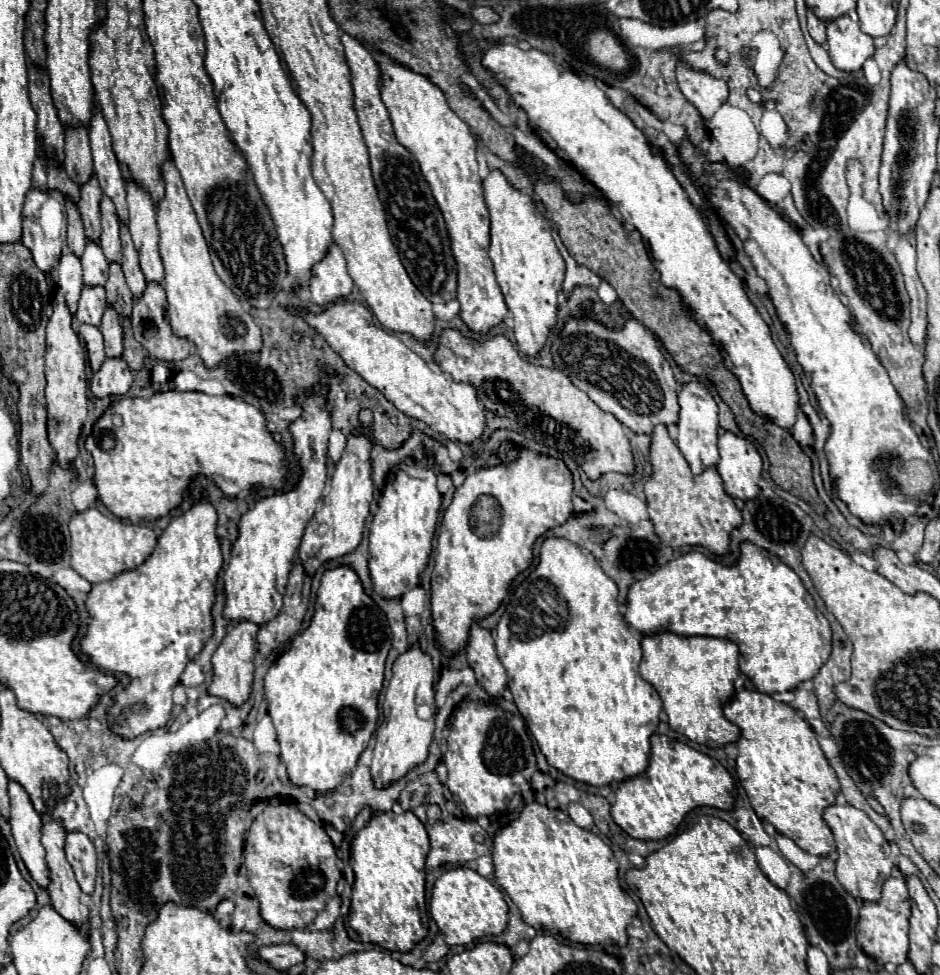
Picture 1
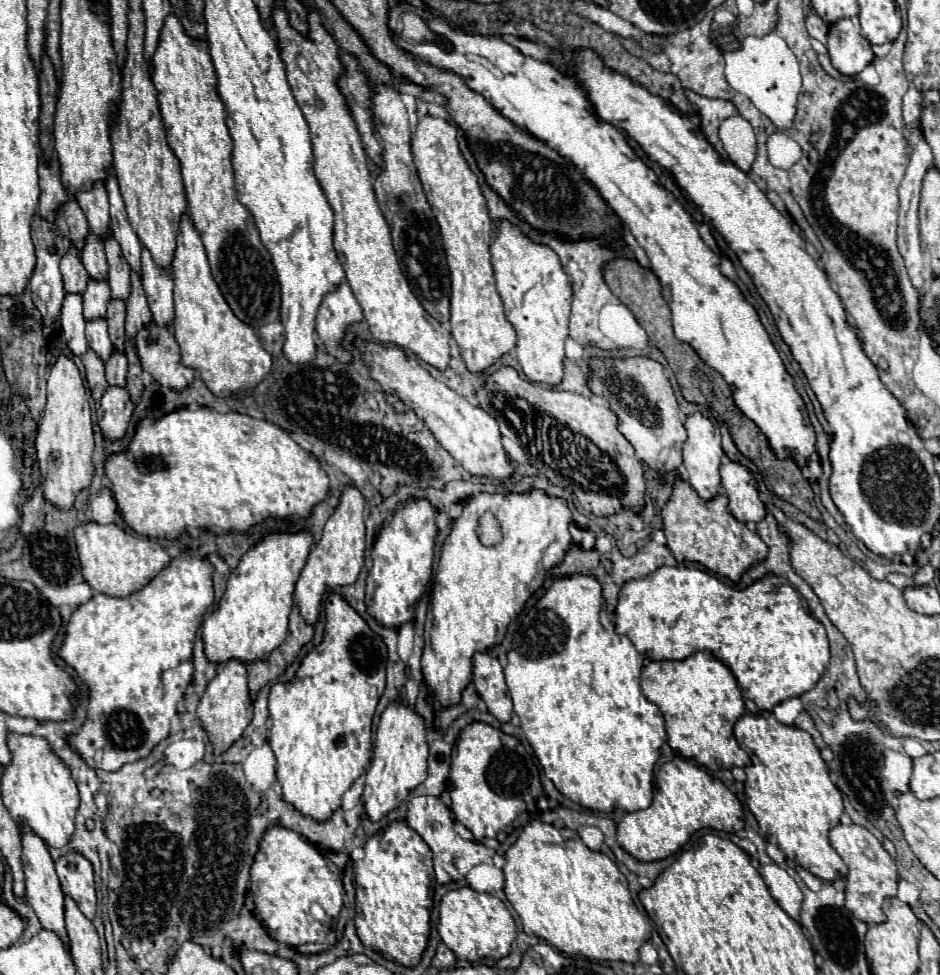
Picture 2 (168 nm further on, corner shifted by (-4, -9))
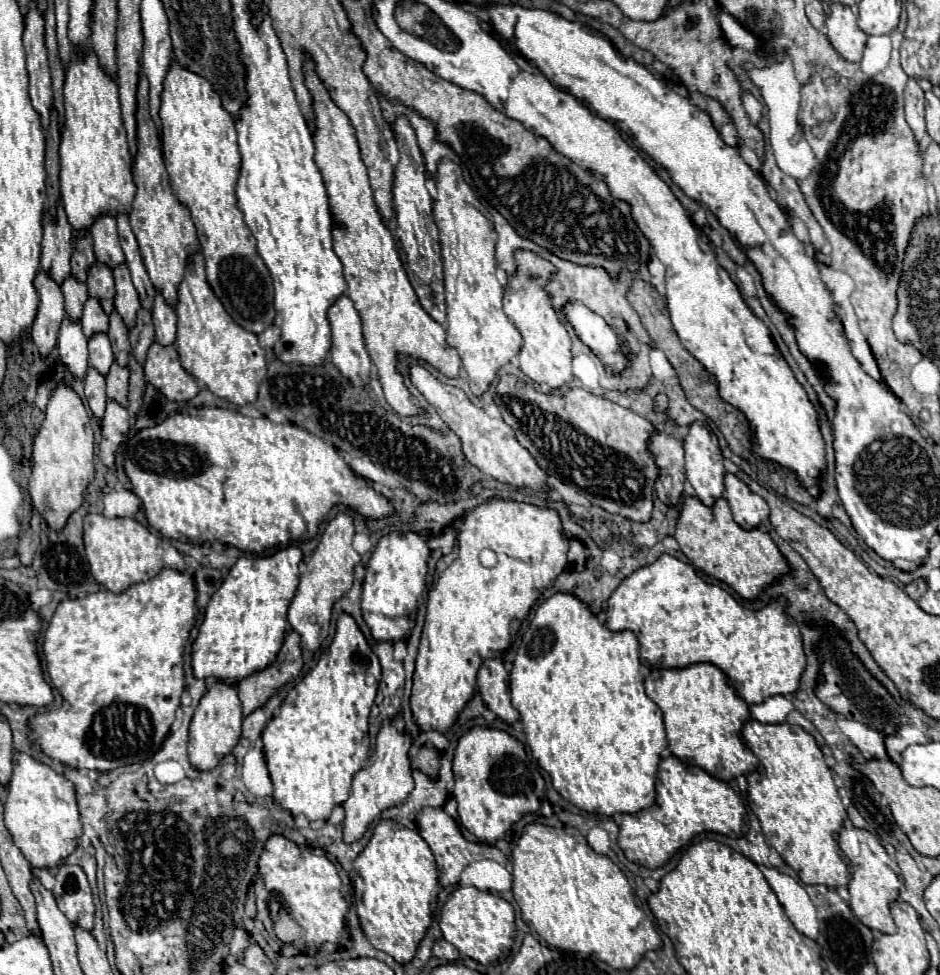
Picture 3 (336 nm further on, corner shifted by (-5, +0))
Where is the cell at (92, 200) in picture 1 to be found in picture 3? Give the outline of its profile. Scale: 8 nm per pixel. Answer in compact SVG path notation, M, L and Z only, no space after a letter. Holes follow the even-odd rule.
M95 262L89 268L87 288L91 296L97 296L101 304L105 304L105 312L109 314L113 310L113 274L107 264Z

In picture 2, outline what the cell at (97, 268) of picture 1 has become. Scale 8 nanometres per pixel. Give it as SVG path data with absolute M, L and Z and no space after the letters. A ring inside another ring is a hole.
M88 281L88 289L84 293L84 319L94 321L106 317L106 307L110 301L110 287L106 281Z

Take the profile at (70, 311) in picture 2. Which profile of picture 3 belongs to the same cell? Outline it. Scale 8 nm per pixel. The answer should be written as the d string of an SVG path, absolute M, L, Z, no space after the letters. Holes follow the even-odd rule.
M65 316L59 338L57 338L57 348L61 362L67 366L69 372L73 372L77 378L85 378L85 372L89 368L89 356L87 356L87 338L83 334L83 328L79 322L73 322L69 316Z

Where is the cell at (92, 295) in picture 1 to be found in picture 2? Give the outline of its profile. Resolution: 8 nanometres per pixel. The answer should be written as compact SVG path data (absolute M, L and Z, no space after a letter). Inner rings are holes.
M96 319L96 321L86 321L86 339L90 349L106 363L108 357L112 355L112 343L108 337L108 327L104 319Z

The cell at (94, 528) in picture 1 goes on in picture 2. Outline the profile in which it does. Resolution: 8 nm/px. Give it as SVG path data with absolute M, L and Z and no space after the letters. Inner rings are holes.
M84 523L74 529L74 537L86 583L94 591L110 597L128 597L130 593L140 591L172 561L172 557L160 547L158 541L126 533L118 525Z

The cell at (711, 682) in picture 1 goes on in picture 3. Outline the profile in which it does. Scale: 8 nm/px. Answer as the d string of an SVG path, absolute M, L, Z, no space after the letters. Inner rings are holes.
M697 662L685 668L651 668L645 678L645 692L663 710L671 754L685 760L685 764L705 768L717 780L731 780L759 766L759 760L741 738L741 728L749 720L749 706L715 664Z

